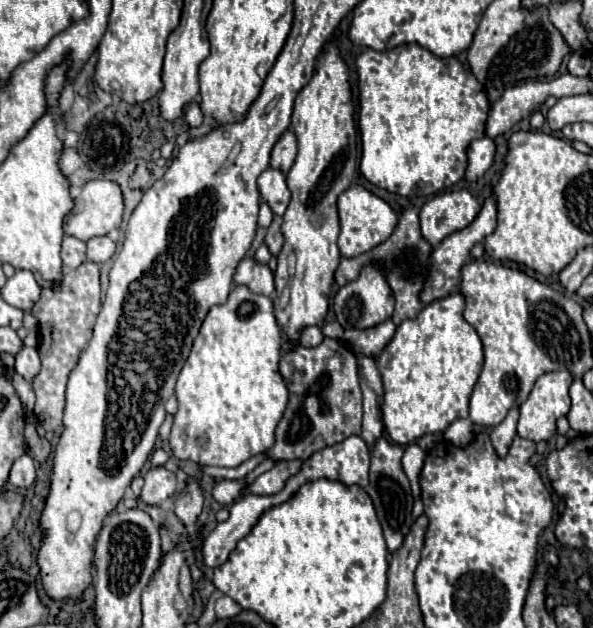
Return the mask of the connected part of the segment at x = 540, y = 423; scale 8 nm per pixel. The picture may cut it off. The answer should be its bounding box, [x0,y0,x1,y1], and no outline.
[518,372,570,442]

